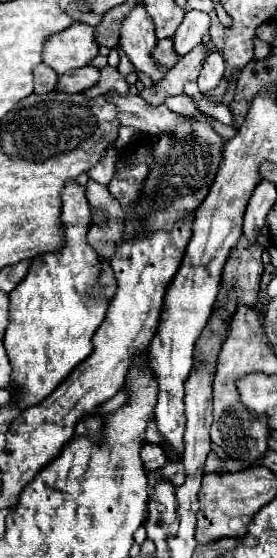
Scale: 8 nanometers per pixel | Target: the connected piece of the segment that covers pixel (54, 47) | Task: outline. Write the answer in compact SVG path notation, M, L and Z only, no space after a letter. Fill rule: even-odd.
M73 22L69 30L61 30L61 34L49 36L45 40L43 62L57 74L87 66L87 62L99 54L99 46L93 42L93 32L93 26Z

